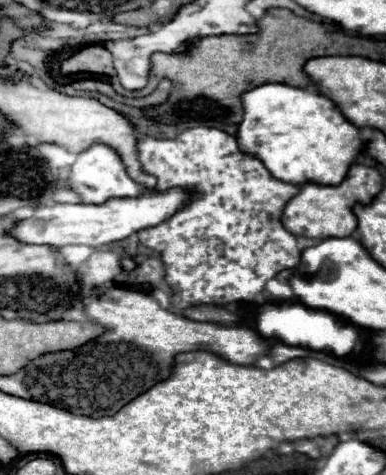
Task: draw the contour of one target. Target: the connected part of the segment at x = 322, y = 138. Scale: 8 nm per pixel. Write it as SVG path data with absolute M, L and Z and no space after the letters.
M265 83L241 93L243 119L237 129L237 145L243 153L257 157L267 171L285 183L301 185L309 179L317 179L317 183L341 183L341 175L345 175L345 167L351 167L355 157L361 153L365 145L359 129L353 127L333 105L331 99L319 95L315 89L307 87L289 87L281 83Z

